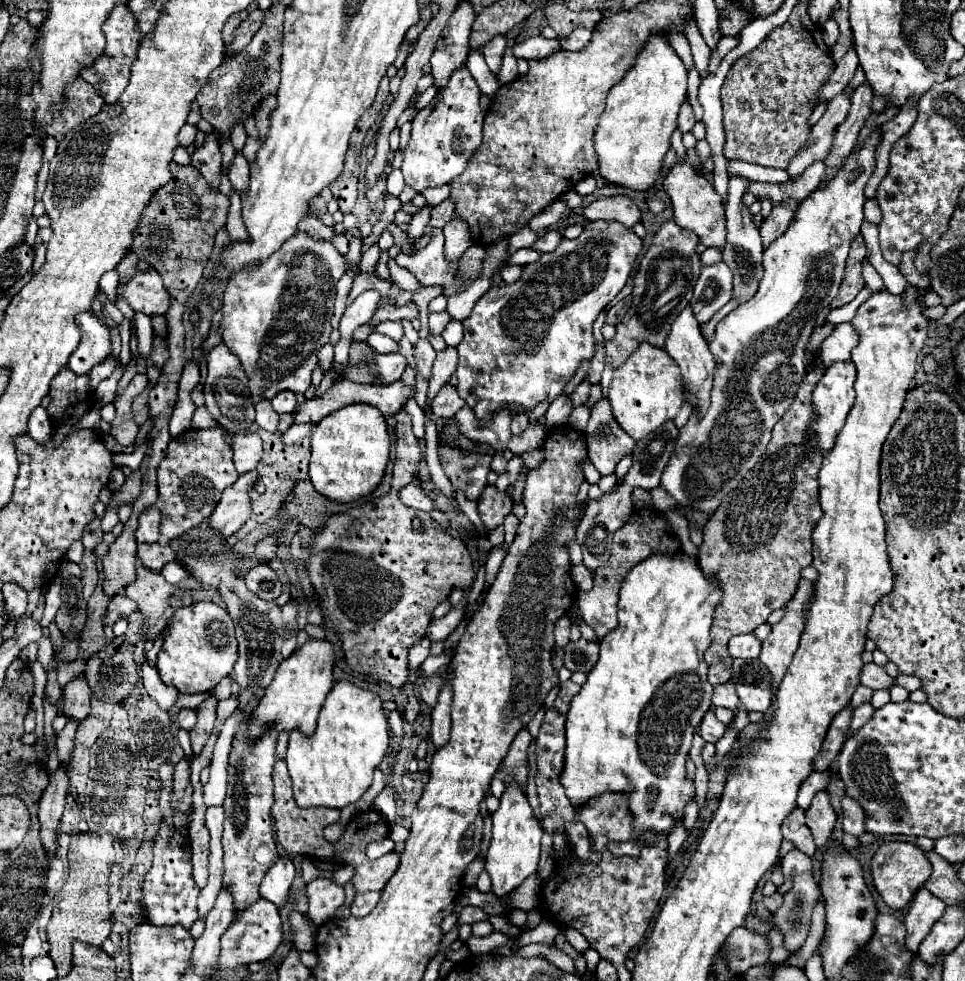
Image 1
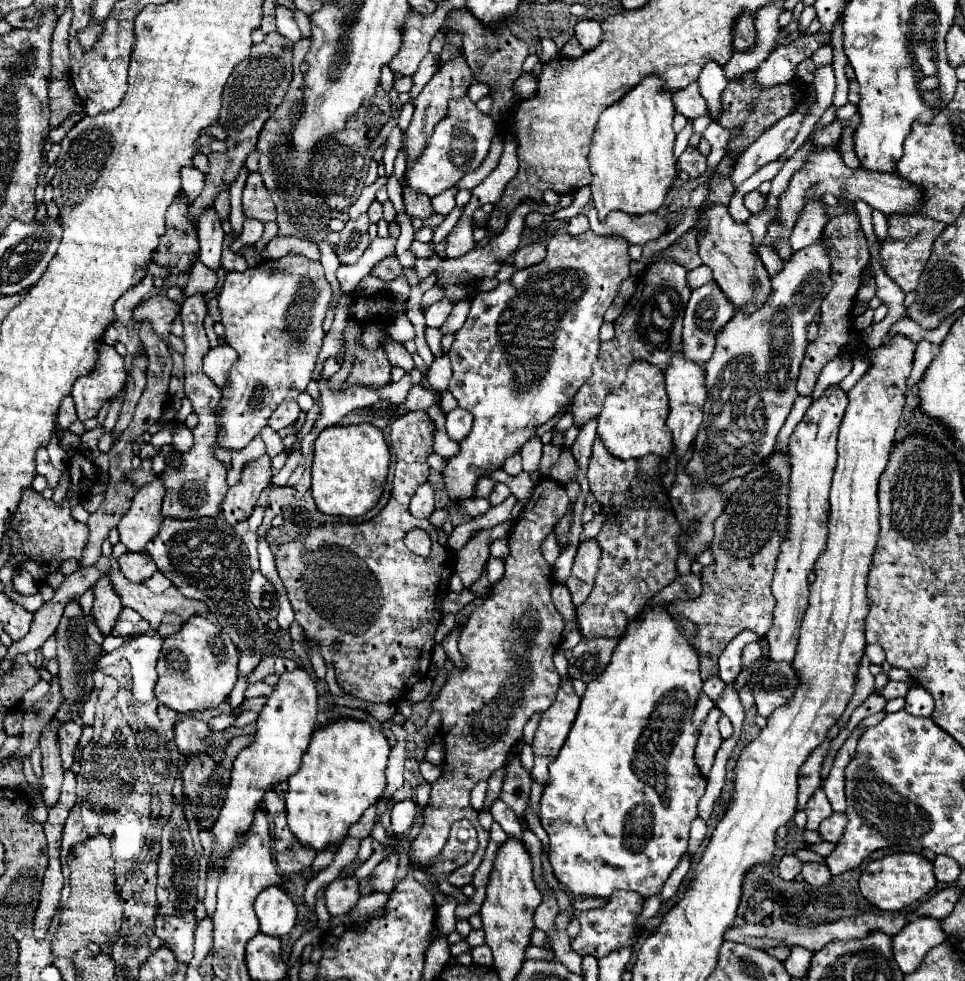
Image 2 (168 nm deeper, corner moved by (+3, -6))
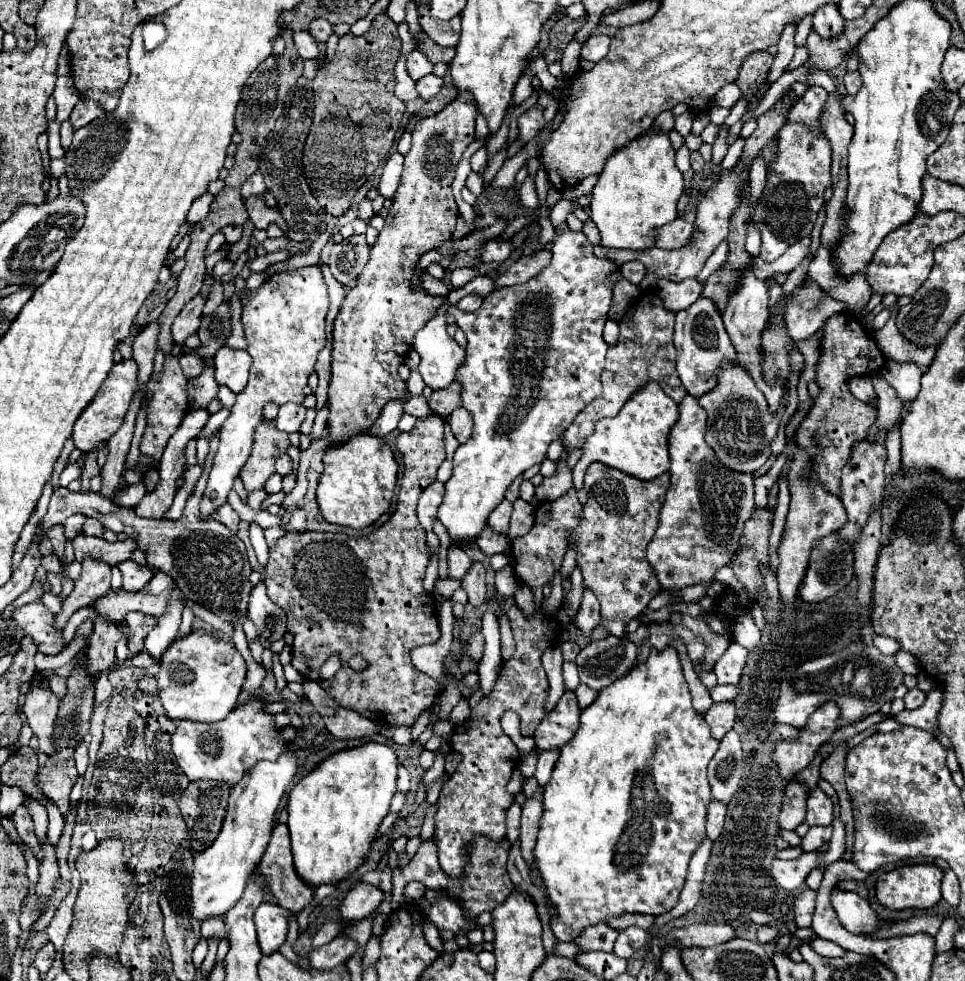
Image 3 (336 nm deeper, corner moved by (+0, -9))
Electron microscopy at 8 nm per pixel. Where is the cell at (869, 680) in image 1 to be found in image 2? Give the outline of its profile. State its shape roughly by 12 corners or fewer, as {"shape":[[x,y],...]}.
{"shape":[[888,682],[882,690],[886,700],[906,698],[908,682]]}

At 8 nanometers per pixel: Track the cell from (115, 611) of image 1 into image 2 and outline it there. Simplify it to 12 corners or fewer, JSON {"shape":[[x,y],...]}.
{"shape":[[122,608],[112,636],[138,636],[148,630],[146,620]]}

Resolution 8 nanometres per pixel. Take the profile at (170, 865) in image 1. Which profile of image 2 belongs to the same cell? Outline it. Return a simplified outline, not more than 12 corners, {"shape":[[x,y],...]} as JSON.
{"shape":[[194,912],[156,916],[156,936],[186,964],[194,952]]}

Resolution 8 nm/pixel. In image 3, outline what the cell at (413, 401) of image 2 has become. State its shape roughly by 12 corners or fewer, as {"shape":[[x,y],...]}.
{"shape":[[459,385],[435,389],[429,407],[449,417],[459,405]]}

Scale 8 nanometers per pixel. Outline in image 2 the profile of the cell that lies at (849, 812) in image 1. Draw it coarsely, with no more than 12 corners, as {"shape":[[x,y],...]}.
{"shape":[[832,814],[818,828],[822,840],[836,844],[846,820],[844,814]]}

